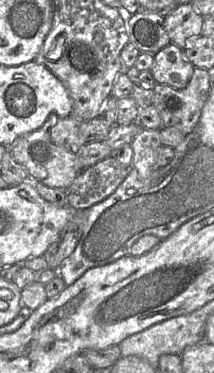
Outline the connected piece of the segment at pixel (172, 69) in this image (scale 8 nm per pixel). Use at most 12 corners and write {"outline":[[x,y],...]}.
{"outline":[[170,43],[154,54],[156,84],[183,89],[194,65]]}

